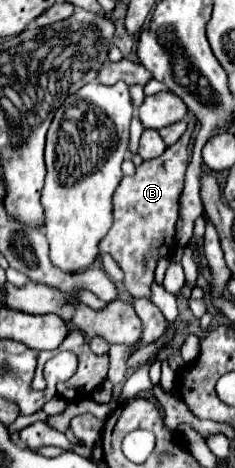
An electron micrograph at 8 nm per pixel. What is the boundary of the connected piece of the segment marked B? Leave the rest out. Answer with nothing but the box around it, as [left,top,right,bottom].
[101,113,197,297]

